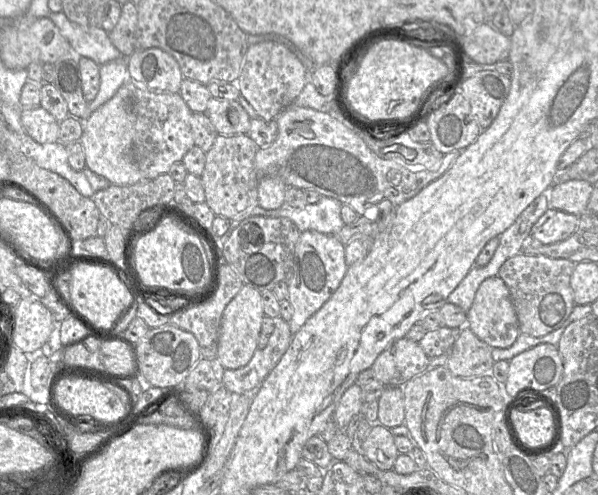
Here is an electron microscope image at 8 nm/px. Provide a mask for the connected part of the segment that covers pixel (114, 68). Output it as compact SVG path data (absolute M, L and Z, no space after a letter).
M120 58L100 66L100 88L86 109L88 118L97 108L109 101L123 85L128 83L127 58Z

